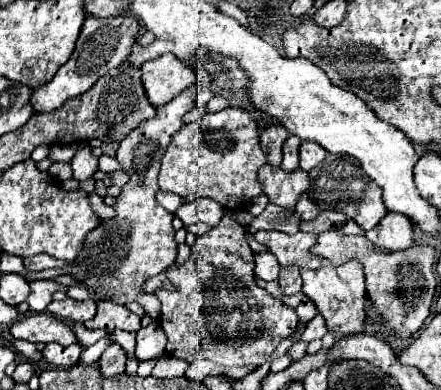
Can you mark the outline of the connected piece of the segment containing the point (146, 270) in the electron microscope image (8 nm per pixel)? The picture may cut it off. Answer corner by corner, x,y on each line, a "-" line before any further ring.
195,83
181,91
181,95
175,95
169,103
157,107
157,115
149,121
143,121
137,129
133,129
123,141
117,151
117,161
123,165
123,171
131,177
131,181
123,187
121,195
117,197
117,203
113,205
117,211
117,217
103,221
97,229
93,229
87,235
85,247
75,259
75,263
65,263
59,259
53,259
49,255
33,255
23,259
23,265
27,271
43,271
43,269
67,269
73,273
73,277
81,279
87,287
95,289
93,295
97,299
111,297
115,303
129,303
135,301
139,293
143,293
143,283
163,273
177,257
177,243
173,239
175,229
171,227
173,213
165,211
155,201
157,191
157,173
161,157
171,143
173,135
183,127
183,115
195,107
195,97
201,83

